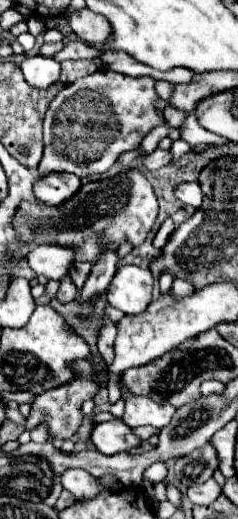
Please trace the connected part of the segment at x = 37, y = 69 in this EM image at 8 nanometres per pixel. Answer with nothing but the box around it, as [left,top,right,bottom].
[19,55,61,89]

